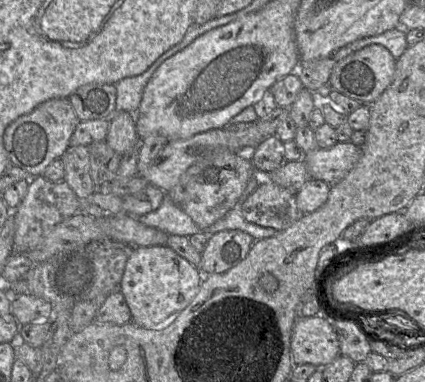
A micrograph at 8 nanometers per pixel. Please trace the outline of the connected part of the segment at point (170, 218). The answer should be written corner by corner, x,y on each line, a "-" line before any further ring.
166,194
159,208
138,217
142,224
161,230
168,235
191,236
199,228

